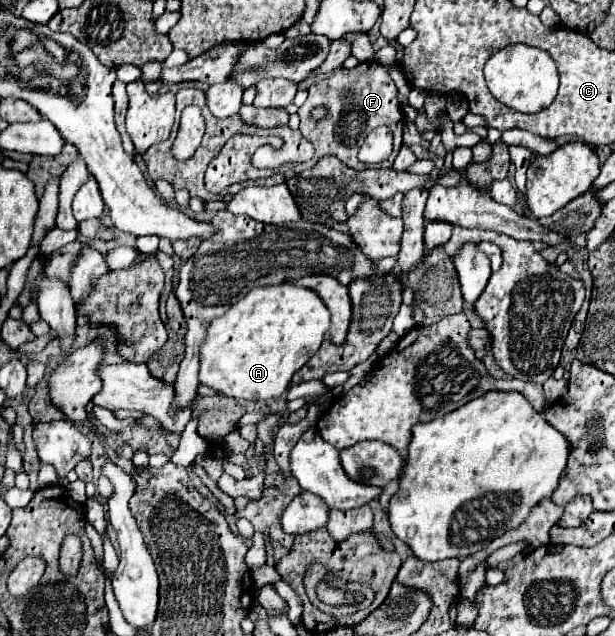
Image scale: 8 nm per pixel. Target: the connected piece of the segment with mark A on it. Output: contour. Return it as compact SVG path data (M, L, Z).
M289 282L253 288L209 324L199 354L199 380L215 392L237 400L259 402L277 398L289 388L293 374L319 350L329 326L327 306L309 288Z

